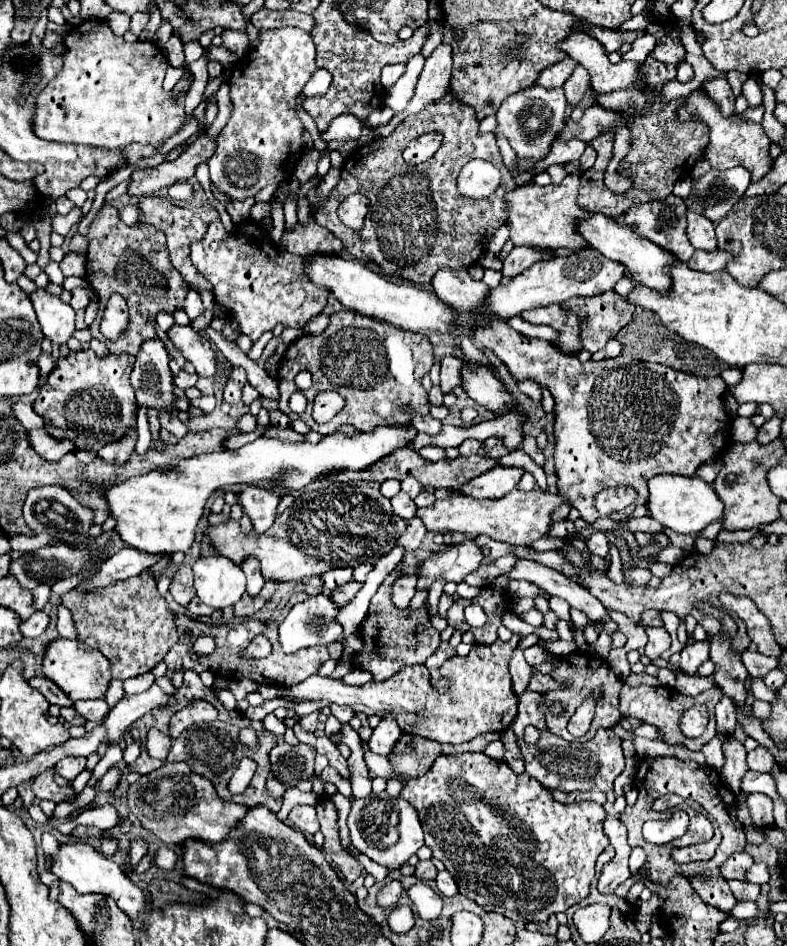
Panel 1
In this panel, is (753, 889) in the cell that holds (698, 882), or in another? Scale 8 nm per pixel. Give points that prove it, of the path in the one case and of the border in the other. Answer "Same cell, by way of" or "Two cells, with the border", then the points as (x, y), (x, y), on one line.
Two cells, with the border (726, 880), (727, 884), (729, 885), (729, 888), (731, 889), (731, 892), (735, 895), (735, 898), (738, 901)

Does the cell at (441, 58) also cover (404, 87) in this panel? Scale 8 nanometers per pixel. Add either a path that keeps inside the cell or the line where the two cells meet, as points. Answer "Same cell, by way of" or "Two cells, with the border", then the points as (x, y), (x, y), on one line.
Two cells, with the border (405, 112), (406, 107), (409, 105), (409, 102), (411, 101), (411, 98), (414, 96), (414, 91), (417, 87), (419, 76), (423, 71), (425, 60)

